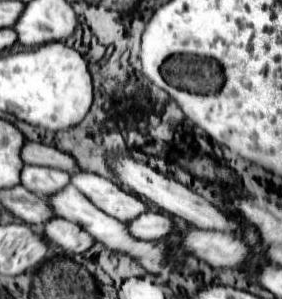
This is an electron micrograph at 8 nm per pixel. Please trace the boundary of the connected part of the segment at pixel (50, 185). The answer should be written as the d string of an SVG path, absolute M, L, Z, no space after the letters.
M24 165L22 167L22 185L36 195L52 195L68 185L68 173L52 167Z

